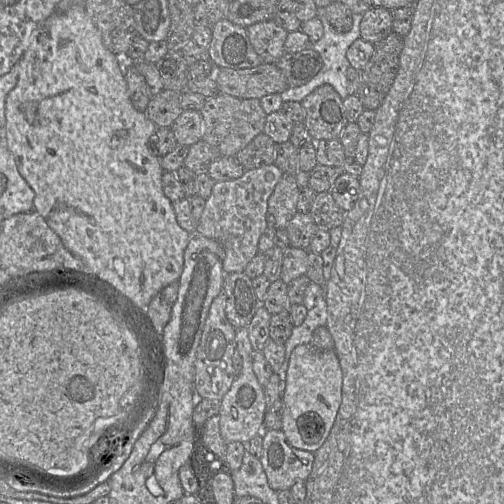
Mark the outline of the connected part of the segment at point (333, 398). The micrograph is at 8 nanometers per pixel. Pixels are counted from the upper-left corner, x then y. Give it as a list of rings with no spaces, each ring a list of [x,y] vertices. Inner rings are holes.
[[[302,344],[291,353],[283,398],[282,431],[296,449],[314,453],[328,438],[335,422],[342,396],[342,371],[333,350],[318,350]]]

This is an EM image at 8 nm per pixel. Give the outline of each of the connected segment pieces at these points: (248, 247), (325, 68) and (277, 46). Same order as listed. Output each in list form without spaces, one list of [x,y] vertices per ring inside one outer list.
[[[271,164],[245,171],[238,179],[213,185],[194,234],[215,240],[223,247],[224,278],[231,273],[244,272],[249,262],[258,254],[259,239],[267,229],[268,200],[282,176],[283,173]]]
[[[318,8],[317,18],[319,18],[322,23],[323,36],[320,40],[312,44],[311,49],[316,51],[321,56],[322,68],[318,74],[306,84],[297,87],[288,87],[285,89],[280,94],[283,103],[301,102],[307,95],[322,85],[330,85],[333,87],[343,100],[348,96],[347,69],[350,67],[350,64],[347,60],[346,53],[351,44],[360,38],[360,23],[362,17],[363,15],[361,14],[354,14],[351,29],[346,33],[338,33],[327,20],[325,16],[325,8]]]
[[[274,20],[252,24],[246,28],[246,32],[262,63],[276,64],[285,54],[284,44],[288,32]]]

